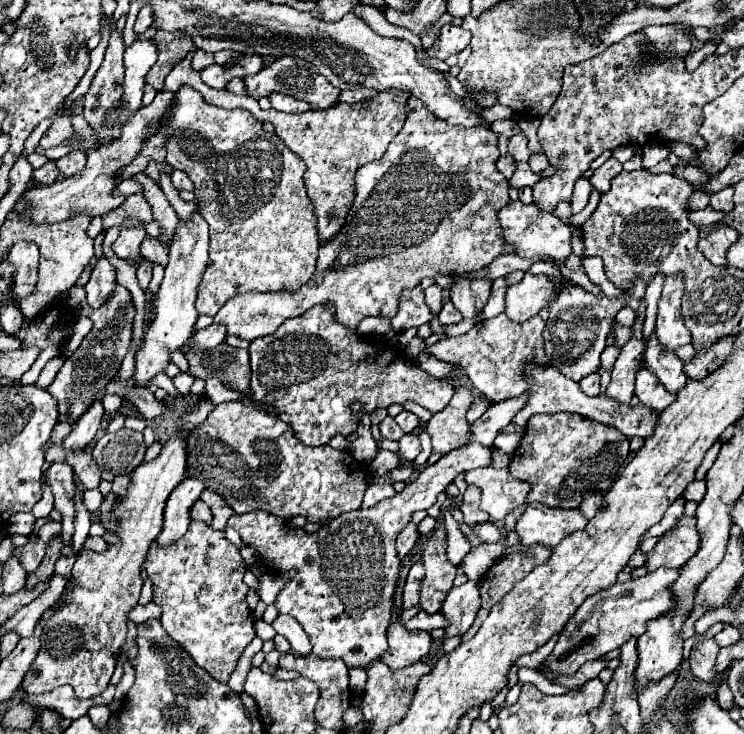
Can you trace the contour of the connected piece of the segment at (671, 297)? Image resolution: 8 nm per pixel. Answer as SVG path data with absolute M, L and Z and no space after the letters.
M667 276L663 294L659 298L659 312L657 312L657 336L661 346L665 350L675 350L683 344L691 342L691 332L683 324L683 314L681 314L681 296L683 296L683 286L685 282L681 276Z

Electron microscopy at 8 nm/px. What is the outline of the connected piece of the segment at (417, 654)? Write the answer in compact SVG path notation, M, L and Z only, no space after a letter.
M399 620L389 624L387 640L389 640L389 648L387 648L385 656L381 656L381 660L391 670L399 670L399 668L405 668L409 664L423 660L431 646L429 632L407 630L405 624Z

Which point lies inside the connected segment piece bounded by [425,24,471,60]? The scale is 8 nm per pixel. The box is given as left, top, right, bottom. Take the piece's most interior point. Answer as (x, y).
(452, 40)

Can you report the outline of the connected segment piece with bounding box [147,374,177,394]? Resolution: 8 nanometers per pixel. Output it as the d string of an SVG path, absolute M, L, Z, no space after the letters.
M157 374L157 376L155 376L155 378L148 383L147 387L156 386L158 388L167 390L167 392L171 392L171 394L175 394L177 390L175 390L175 386L173 386L169 380L171 380L171 378L167 378L165 374Z

